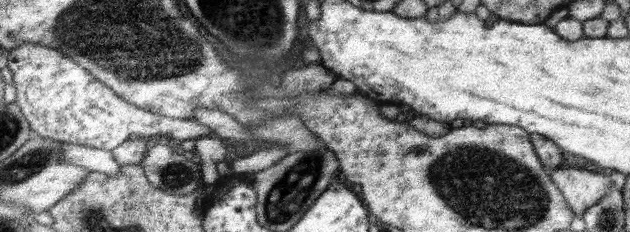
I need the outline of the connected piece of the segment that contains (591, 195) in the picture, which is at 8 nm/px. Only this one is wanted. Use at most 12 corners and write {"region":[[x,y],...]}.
{"region":[[551,171],[577,216],[607,193],[607,176]]}

